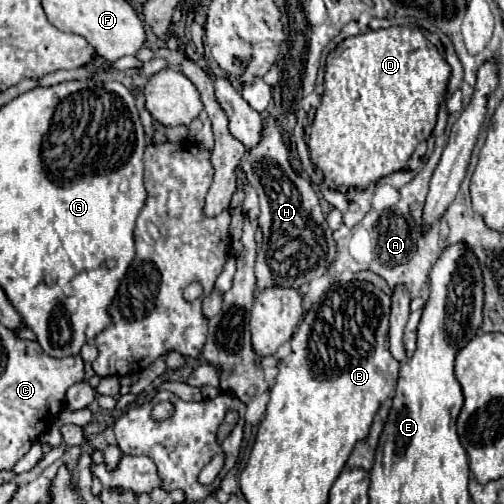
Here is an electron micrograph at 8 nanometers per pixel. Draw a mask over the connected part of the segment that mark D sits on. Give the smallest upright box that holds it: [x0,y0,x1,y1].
[308,25,452,191]

